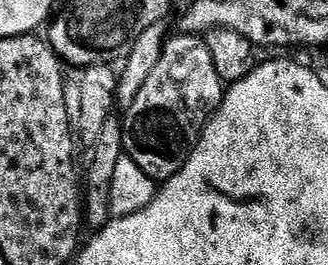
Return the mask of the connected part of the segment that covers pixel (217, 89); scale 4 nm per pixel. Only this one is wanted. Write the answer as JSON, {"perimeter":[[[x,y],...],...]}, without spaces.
{"perimeter":[[[176,34],[165,43],[162,58],[150,79],[138,90],[138,98],[122,116],[124,150],[157,182],[174,178],[190,158],[208,121],[220,109],[226,85],[214,70],[210,46],[204,36]]]}

